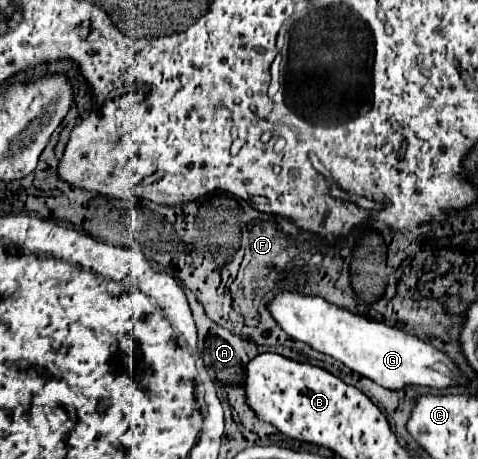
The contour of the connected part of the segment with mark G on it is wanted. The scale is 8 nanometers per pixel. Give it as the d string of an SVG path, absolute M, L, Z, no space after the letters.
M282 291L274 295L266 309L276 323L296 341L308 343L312 349L342 361L352 371L376 381L386 389L400 389L404 385L428 385L444 389L458 383L458 367L436 347L400 329L388 327L380 321L370 321L348 309L334 307L334 303L316 295L298 295L296 291Z

